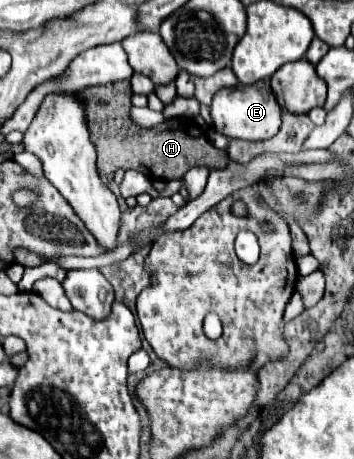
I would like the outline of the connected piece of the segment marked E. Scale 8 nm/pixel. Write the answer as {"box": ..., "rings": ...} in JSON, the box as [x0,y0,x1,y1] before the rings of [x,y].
{"box":[211,80,281,142],"rings":[[[259,80],[251,86],[237,84],[235,88],[219,90],[219,94],[215,94],[213,104],[211,104],[211,118],[213,118],[215,130],[221,132],[223,136],[257,142],[257,140],[267,140],[277,134],[281,126],[281,106],[275,100],[275,94],[269,82]]]}

